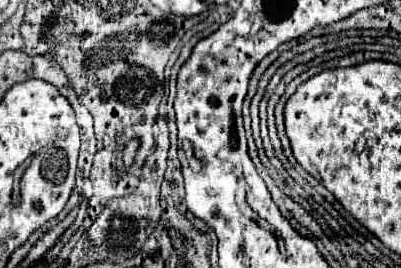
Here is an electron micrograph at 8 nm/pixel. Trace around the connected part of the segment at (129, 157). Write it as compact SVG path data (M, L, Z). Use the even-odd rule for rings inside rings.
M132 137L132 139L126 143L126 147L124 147L122 159L124 159L124 171L126 171L126 173L130 171L132 163L134 163L134 157L136 157L138 147L140 147L140 139L138 139L138 137Z

